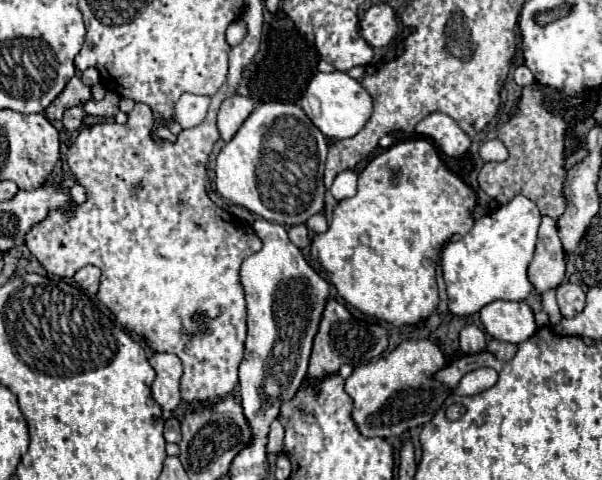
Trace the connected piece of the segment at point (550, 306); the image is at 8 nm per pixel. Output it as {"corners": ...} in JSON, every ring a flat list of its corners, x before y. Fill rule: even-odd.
{"corners":[[551,289,541,297,542,308,548,314,551,324,557,324,562,319,562,315,556,300,556,290]]}

